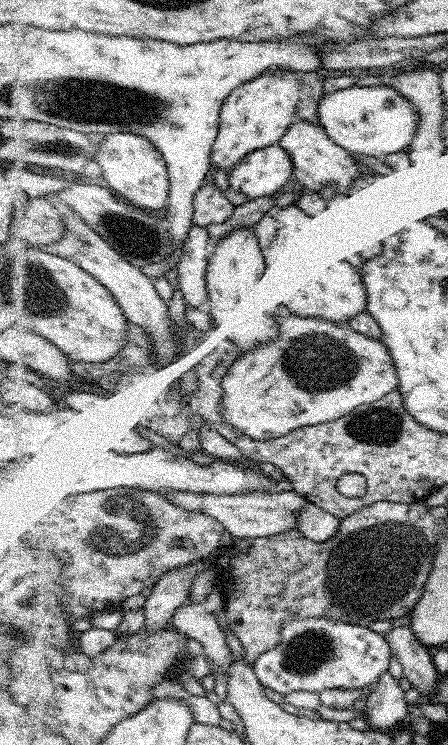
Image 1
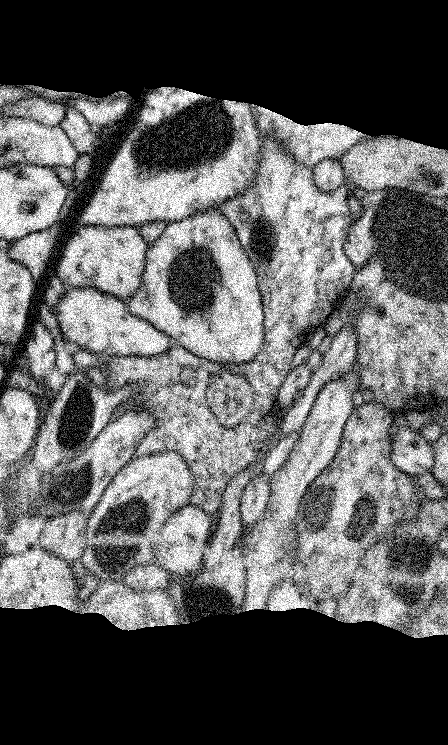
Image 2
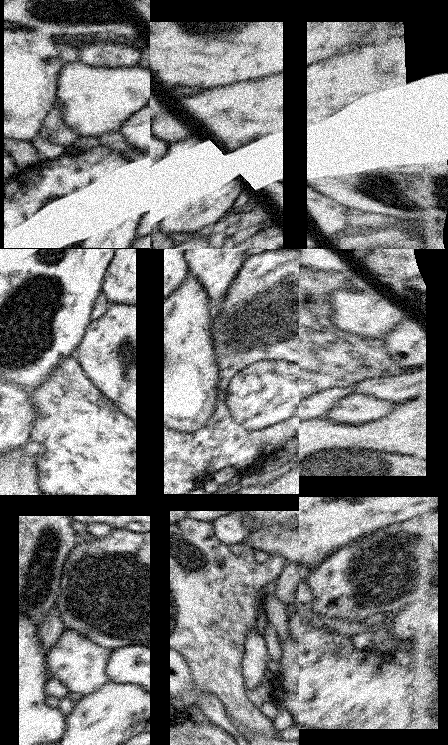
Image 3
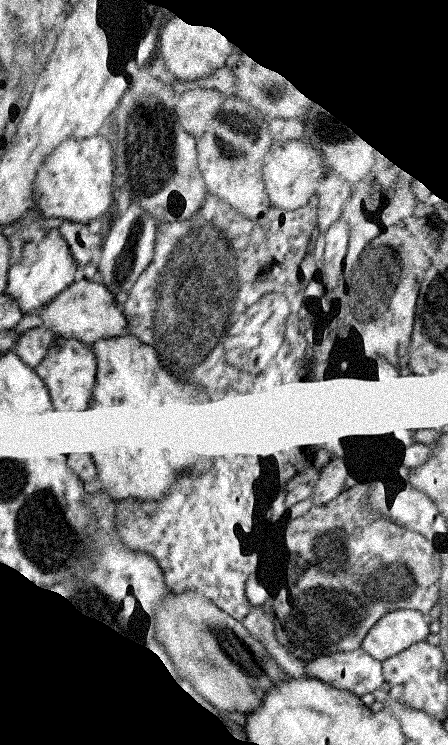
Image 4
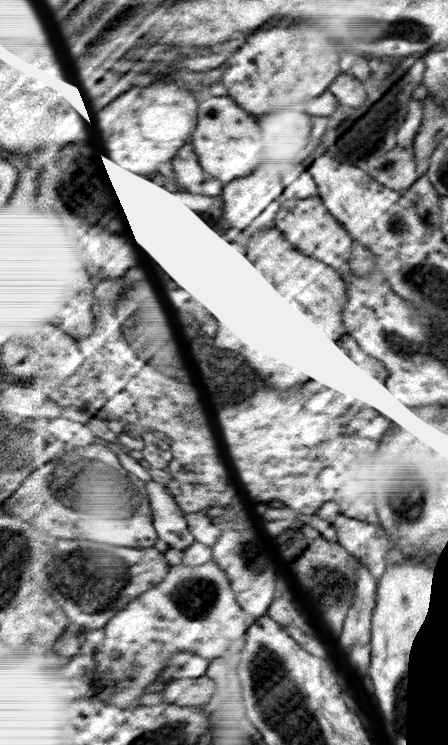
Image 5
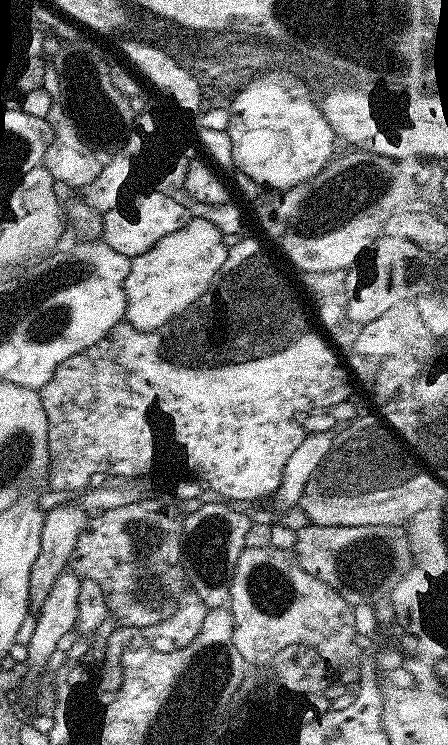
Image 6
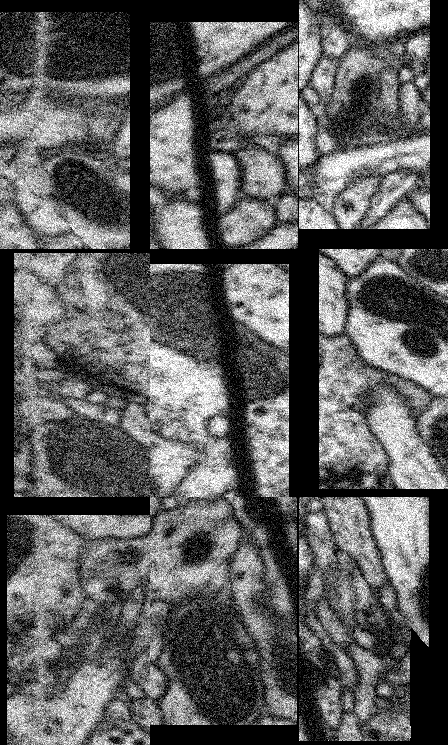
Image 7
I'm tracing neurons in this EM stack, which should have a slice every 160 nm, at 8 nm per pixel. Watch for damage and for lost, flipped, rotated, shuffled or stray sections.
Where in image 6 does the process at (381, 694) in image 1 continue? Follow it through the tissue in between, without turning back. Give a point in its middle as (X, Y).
(64, 521)

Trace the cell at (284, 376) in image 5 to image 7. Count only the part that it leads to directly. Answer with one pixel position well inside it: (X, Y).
(279, 307)

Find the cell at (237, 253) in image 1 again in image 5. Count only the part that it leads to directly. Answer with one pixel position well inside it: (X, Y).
(250, 204)

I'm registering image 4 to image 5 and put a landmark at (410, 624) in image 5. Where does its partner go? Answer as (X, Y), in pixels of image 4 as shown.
(295, 705)

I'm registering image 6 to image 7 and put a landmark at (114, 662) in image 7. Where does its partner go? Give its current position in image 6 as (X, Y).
(354, 659)

